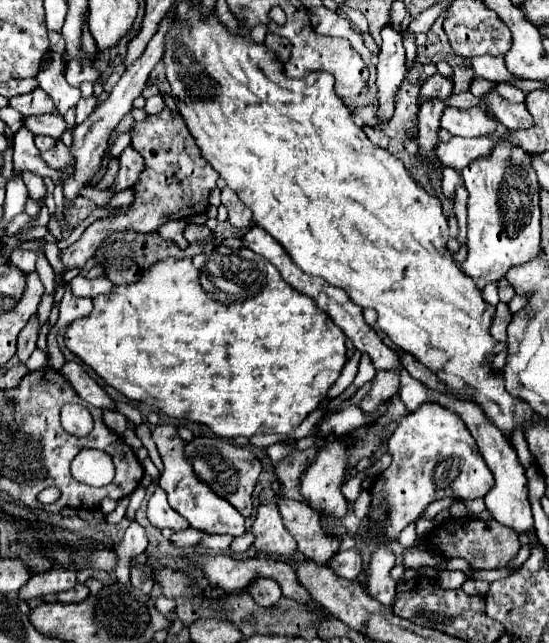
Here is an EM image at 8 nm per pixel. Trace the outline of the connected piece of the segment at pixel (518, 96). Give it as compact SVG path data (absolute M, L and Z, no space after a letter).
M499 83L494 90L511 103L525 103L525 94L508 83Z

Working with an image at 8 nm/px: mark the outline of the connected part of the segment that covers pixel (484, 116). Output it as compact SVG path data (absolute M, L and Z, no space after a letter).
M480 105L472 109L446 107L442 115L442 129L448 129L452 135L460 137L490 137L496 133L498 121L490 117Z

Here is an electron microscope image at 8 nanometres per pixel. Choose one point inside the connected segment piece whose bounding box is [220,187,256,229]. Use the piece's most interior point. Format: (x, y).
(239, 215)

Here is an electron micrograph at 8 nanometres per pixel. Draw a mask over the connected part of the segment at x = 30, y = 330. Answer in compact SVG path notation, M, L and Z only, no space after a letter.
M36 313L36 315L30 317L26 327L18 335L18 357L20 357L22 363L26 363L30 353L36 349L38 333L40 333L40 321L38 321L38 313Z

